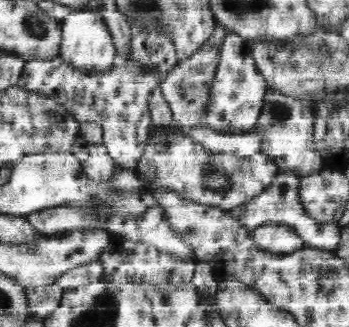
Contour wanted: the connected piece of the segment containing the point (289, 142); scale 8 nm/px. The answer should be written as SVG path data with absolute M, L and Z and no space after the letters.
M269 88L266 92L266 101L261 110L261 116L254 126L261 132L260 150L268 158L272 158L280 171L308 176L322 170L323 158L314 144L314 129L312 128L313 116L302 100Z

